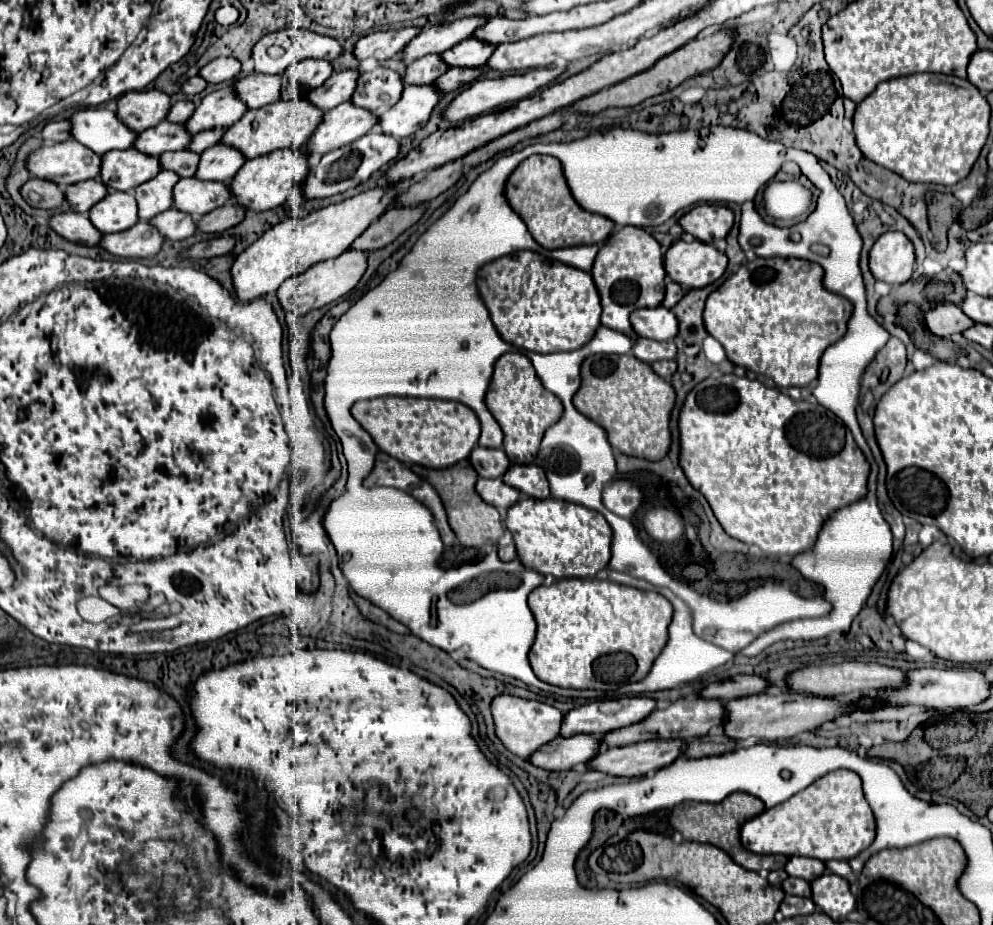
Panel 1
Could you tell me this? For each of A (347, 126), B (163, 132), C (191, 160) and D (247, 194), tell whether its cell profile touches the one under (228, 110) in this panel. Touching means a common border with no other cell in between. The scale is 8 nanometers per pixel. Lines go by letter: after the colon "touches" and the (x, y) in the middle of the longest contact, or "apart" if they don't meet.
A: apart
B: touches (188, 128)
C: apart
D: apart

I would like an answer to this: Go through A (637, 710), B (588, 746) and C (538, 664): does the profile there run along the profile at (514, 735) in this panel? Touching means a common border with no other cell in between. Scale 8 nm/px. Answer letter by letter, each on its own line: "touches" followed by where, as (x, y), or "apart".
A: touches (561, 723)
B: touches (543, 745)
C: apart

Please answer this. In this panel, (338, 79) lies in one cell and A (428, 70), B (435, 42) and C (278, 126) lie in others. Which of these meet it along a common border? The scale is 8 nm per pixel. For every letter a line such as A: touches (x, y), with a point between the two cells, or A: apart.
A: apart
B: apart
C: touches (314, 103)

